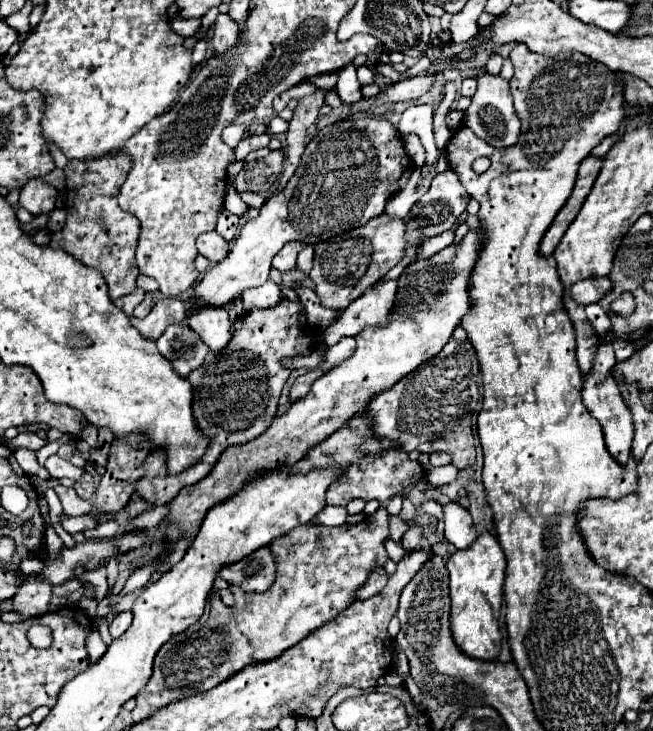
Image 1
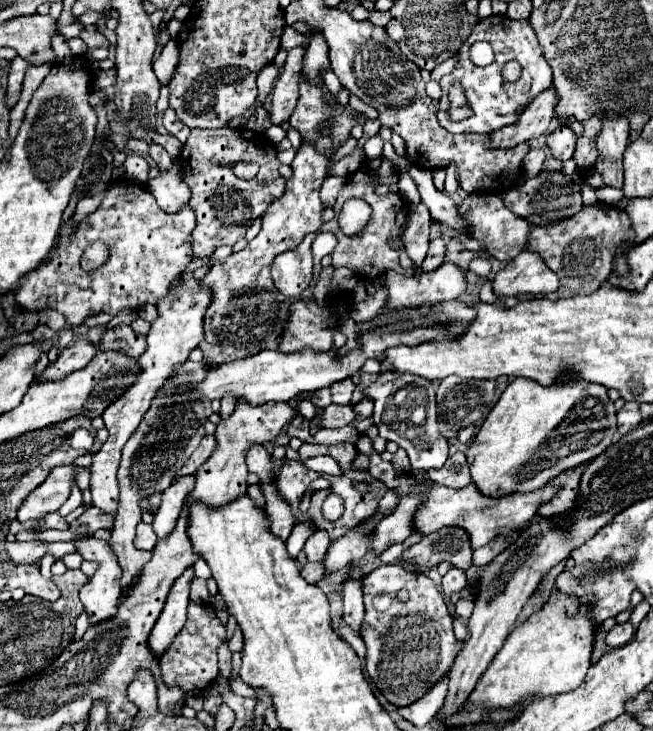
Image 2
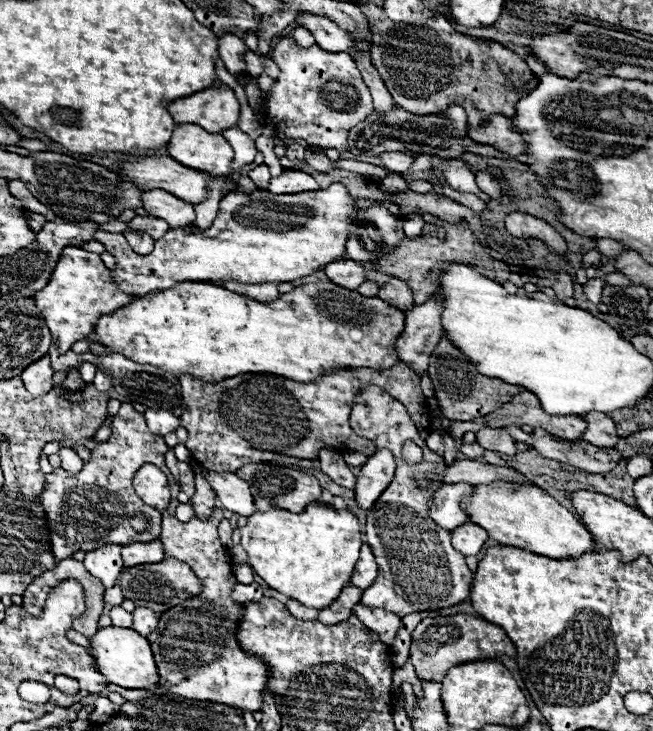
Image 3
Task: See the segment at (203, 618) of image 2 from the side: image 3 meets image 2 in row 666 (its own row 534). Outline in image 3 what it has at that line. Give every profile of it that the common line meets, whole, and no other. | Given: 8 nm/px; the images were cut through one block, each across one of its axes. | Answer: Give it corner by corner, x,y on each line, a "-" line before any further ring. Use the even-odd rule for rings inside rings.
220,508
214,510
214,516
210,520
202,522
198,518
192,518
188,524
176,520
174,516
164,514
162,534
160,534
162,548
168,556
186,562
194,570
194,574
202,582
202,594
188,598
186,602
174,606
174,610
166,610
160,616
160,622
154,630
154,634
148,636
148,642
154,652
158,676
162,678
158,684
164,686
168,692
180,694
190,700
208,700
208,702
226,704
226,706
238,708
240,712
256,712
262,706
262,694
266,688
268,668
264,666
262,660
244,654
236,642
236,626
242,618
242,604
232,602
232,598
230,598
232,588
234,588
234,574
232,574
232,564
230,564
232,556
218,540
218,524
222,518
224,516
222,516

